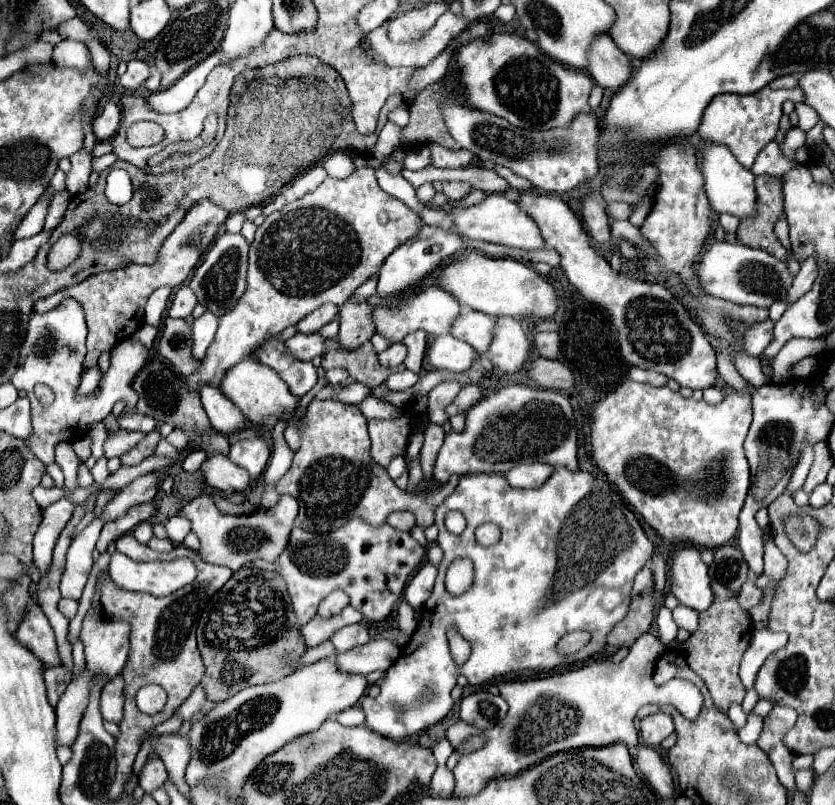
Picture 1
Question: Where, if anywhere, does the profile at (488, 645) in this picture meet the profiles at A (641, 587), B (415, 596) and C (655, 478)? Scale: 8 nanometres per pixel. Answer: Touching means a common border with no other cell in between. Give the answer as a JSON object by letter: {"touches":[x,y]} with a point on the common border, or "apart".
{"A":{"touches":[629,603]},"B":{"touches":[432,588]},"C":{"touches":[629,506]}}

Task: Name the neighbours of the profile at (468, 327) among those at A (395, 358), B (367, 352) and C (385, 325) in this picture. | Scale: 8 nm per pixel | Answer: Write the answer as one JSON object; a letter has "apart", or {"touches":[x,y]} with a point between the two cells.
{"A":"apart","B":"apart","C":{"touches":[454,320]}}

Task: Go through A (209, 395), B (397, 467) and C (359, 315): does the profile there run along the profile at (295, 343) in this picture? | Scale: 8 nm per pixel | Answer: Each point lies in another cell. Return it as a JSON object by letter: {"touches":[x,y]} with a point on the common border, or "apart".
{"A":"apart","B":"apart","C":{"touches":[338,342]}}

